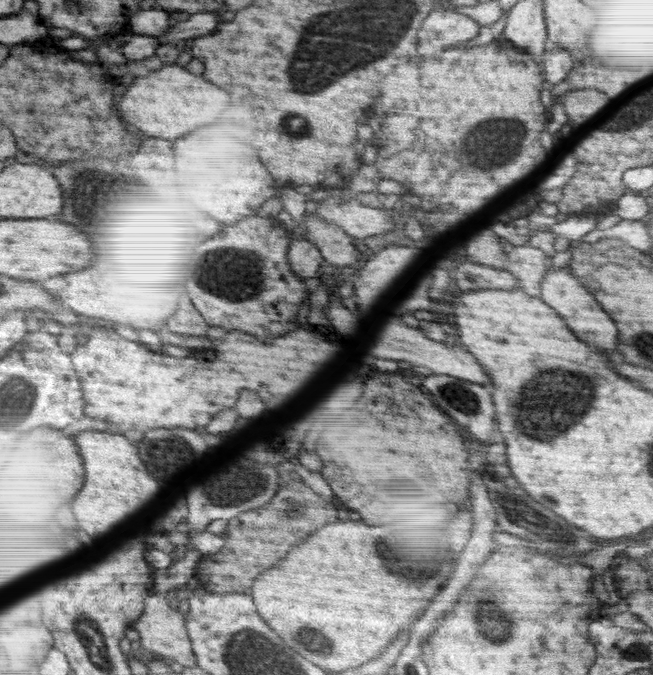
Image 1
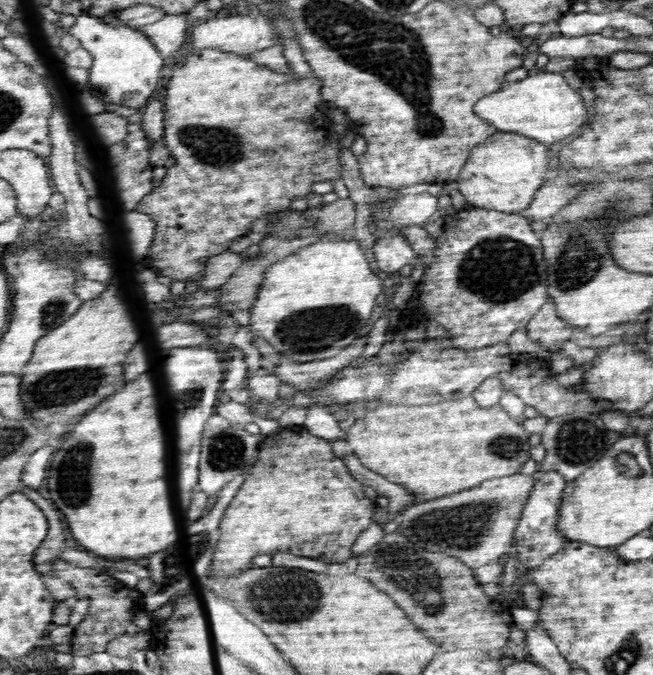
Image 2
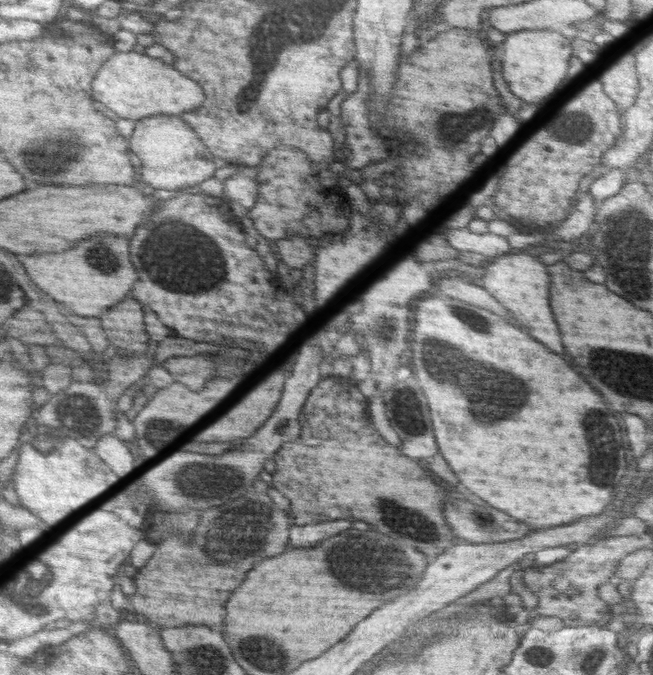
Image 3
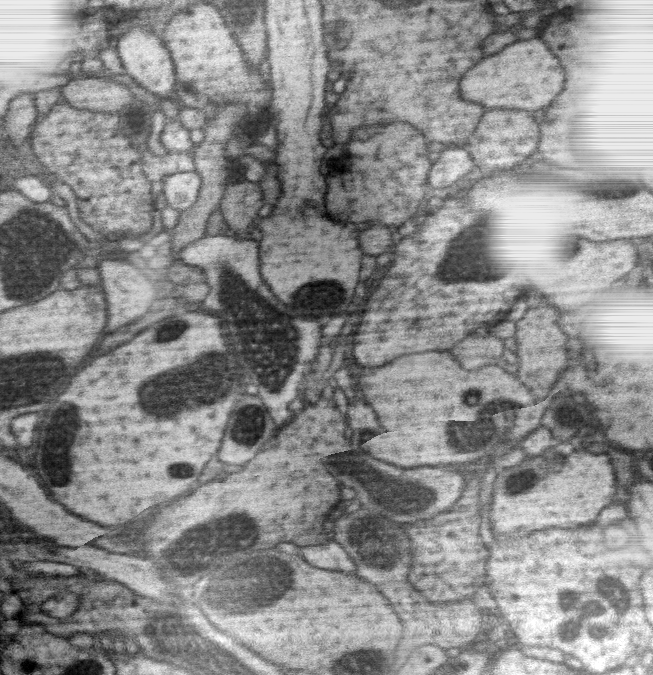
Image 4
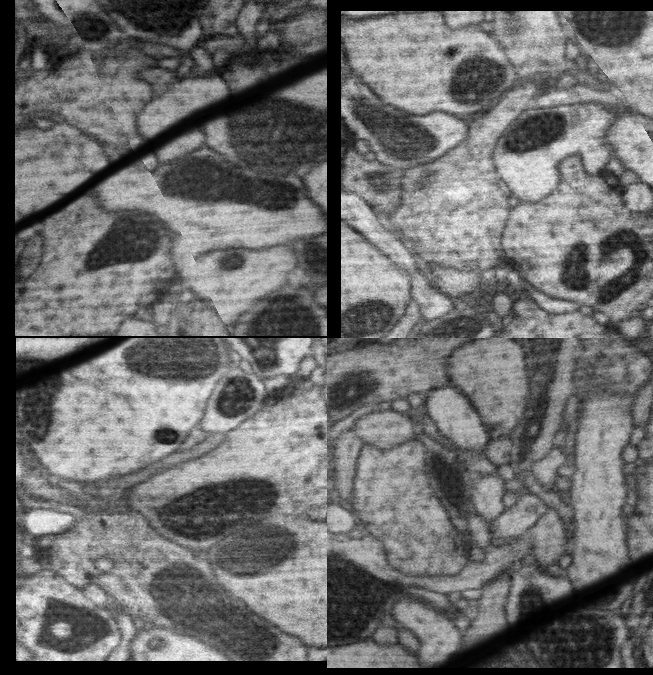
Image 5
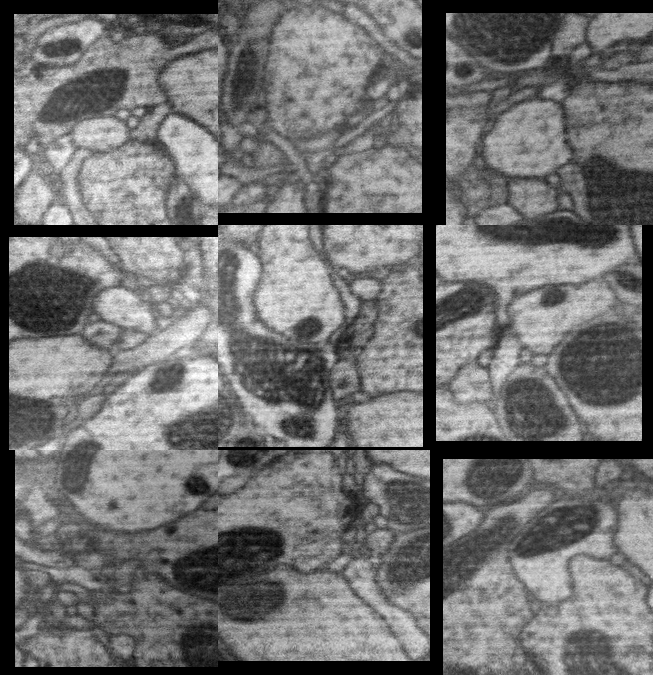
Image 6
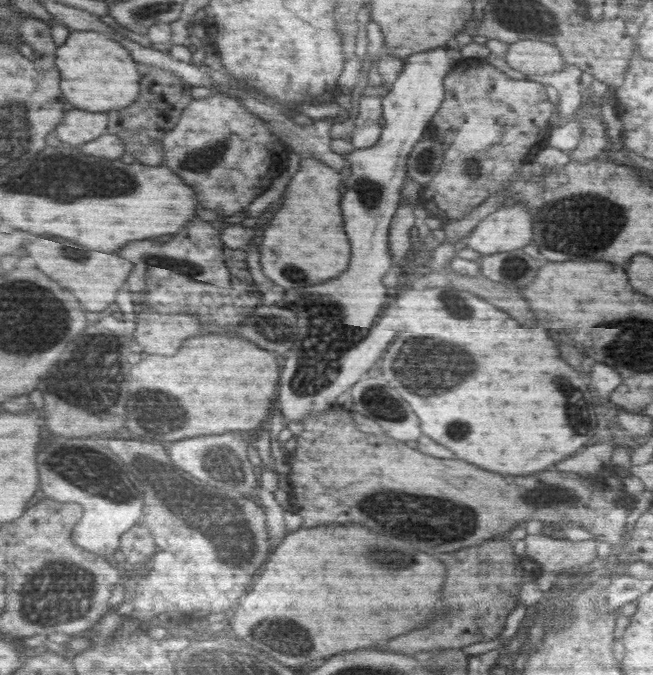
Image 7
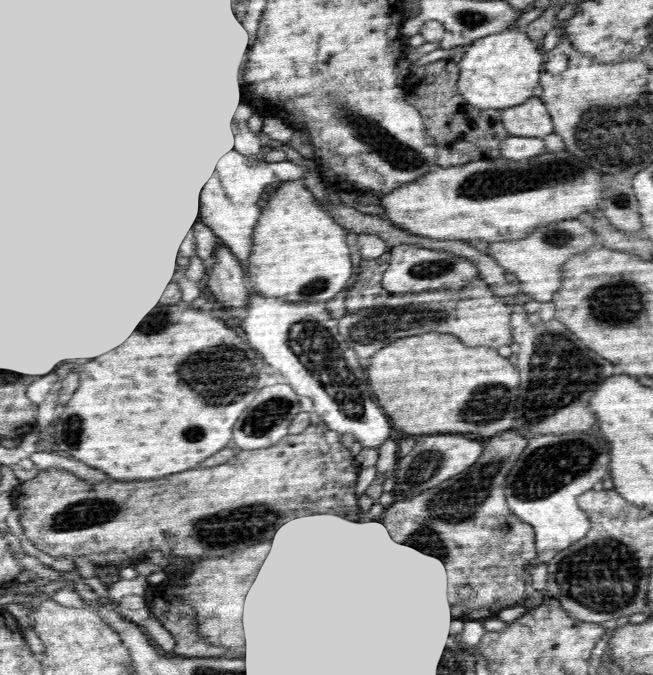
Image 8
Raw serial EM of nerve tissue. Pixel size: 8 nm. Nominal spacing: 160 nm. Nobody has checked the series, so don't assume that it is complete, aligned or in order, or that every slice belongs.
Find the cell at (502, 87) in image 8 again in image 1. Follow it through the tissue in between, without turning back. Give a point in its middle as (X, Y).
(171, 102)

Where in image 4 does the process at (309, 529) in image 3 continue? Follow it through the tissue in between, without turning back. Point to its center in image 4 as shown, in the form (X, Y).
(331, 556)

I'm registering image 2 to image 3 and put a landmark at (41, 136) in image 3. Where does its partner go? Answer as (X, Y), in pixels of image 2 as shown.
(625, 161)

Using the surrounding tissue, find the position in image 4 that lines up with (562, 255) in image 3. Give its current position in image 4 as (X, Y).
(96, 260)

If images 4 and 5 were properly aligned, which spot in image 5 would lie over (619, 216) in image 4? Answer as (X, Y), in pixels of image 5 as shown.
(293, 219)

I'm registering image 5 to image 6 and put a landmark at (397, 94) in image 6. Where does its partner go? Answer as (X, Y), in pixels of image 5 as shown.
(54, 70)

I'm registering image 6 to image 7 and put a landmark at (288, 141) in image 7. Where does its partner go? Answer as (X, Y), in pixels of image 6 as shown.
(302, 189)

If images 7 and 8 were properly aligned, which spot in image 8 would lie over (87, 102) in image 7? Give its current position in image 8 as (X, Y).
(522, 96)

